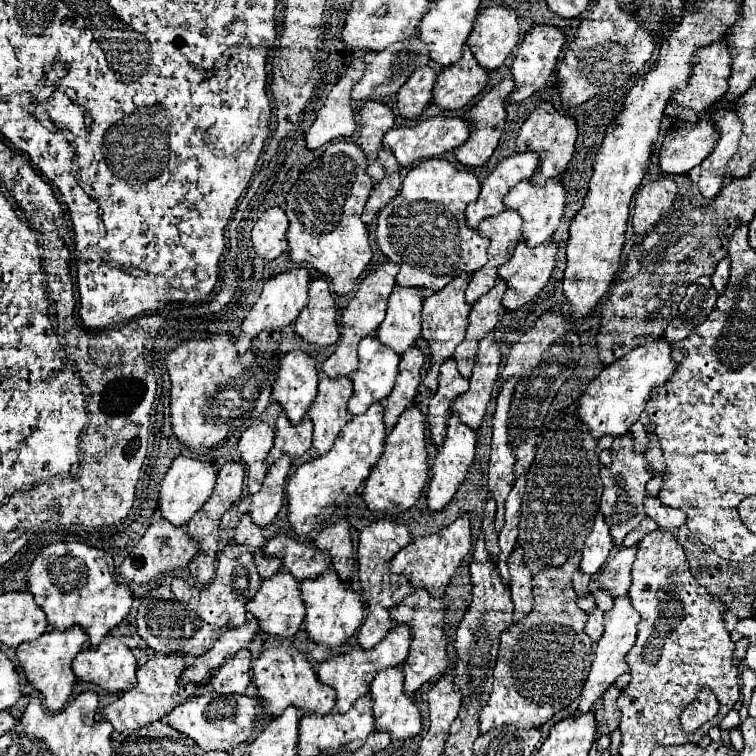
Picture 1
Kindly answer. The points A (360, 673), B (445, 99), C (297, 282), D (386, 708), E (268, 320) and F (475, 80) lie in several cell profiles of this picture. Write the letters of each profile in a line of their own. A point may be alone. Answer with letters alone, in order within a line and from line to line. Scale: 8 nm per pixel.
A
B F
C E
D

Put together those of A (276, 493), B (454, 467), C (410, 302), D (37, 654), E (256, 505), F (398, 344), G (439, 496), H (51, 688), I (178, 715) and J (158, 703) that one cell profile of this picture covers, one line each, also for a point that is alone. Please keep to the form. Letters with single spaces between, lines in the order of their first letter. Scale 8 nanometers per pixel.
A E
B G
C F
D H
I
J

